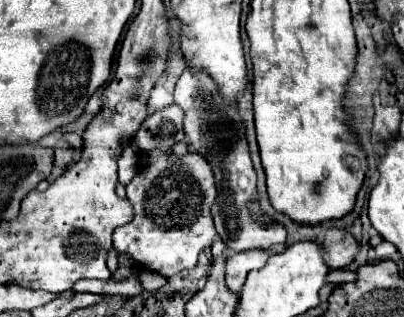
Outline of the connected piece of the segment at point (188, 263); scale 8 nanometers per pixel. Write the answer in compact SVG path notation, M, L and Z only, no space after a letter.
M153 149L149 163L139 169L127 185L127 199L135 207L135 219L129 227L115 229L113 247L147 271L161 273L167 279L185 269L193 269L199 253L211 247L219 237L211 215L217 193L213 167L203 155L189 153L177 159L173 155L169 157L165 151Z

